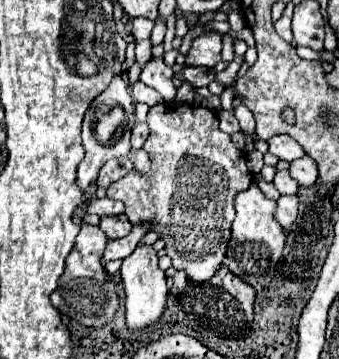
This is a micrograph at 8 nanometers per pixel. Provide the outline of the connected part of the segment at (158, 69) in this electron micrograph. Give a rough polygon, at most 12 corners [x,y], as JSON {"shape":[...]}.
{"shape":[[151,58],[141,80],[155,88],[165,102],[173,102],[177,88],[173,68],[163,58]]}

